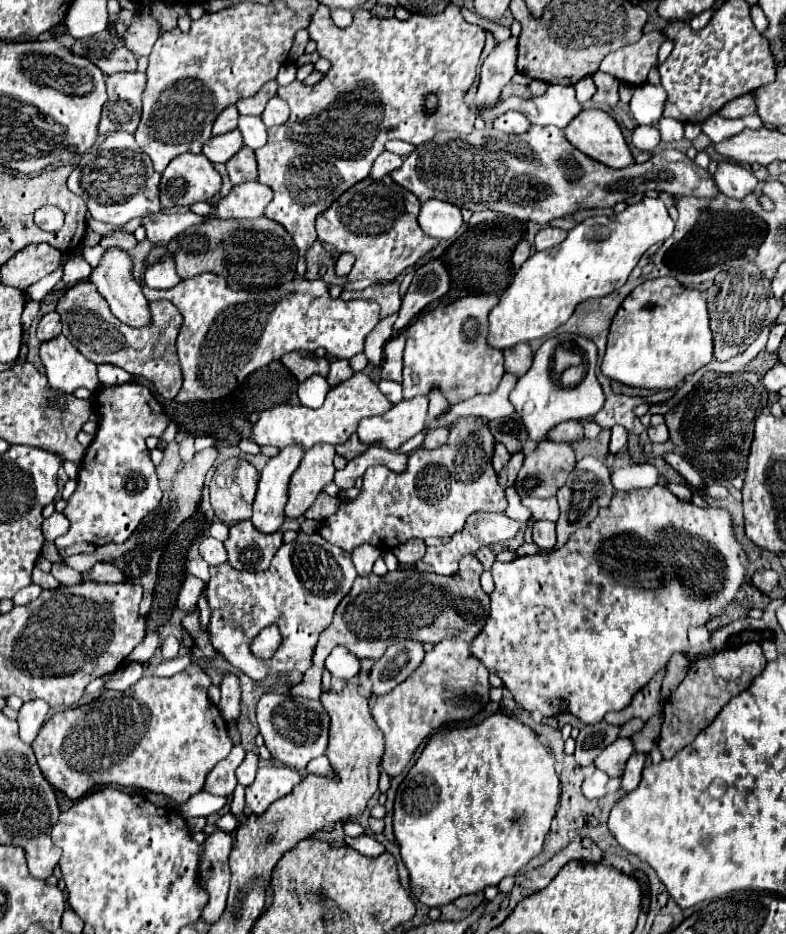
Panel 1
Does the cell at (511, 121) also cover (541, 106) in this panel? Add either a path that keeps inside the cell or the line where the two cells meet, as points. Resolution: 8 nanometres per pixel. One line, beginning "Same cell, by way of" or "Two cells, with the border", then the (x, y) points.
Two cells, with the border (492, 126), (493, 121), (496, 121), (498, 116), (510, 110), (523, 113), (532, 125)

